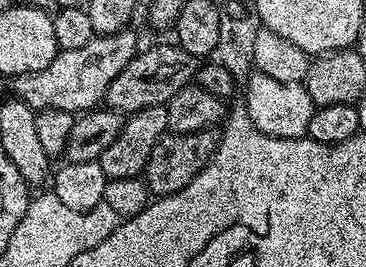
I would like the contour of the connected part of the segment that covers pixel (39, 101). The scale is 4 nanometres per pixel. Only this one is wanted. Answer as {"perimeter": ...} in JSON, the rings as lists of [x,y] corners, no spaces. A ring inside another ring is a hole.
{"perimeter":[[[133,29],[121,30],[119,34],[96,36],[84,44],[84,48],[59,50],[57,56],[48,64],[48,68],[40,68],[40,72],[17,75],[17,97],[29,104],[35,112],[40,110],[63,110],[77,115],[95,109],[105,99],[108,88],[120,72],[139,53],[138,38]]]}

